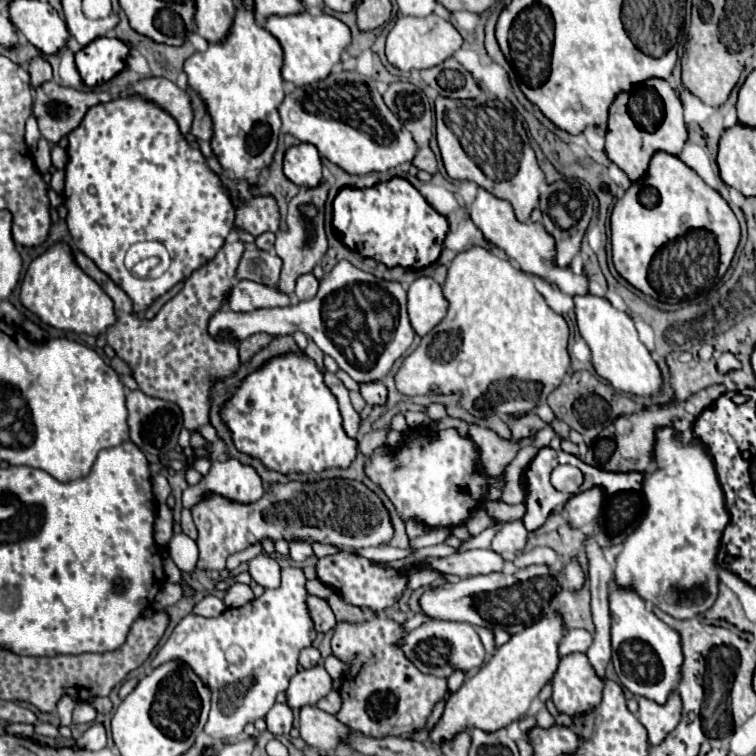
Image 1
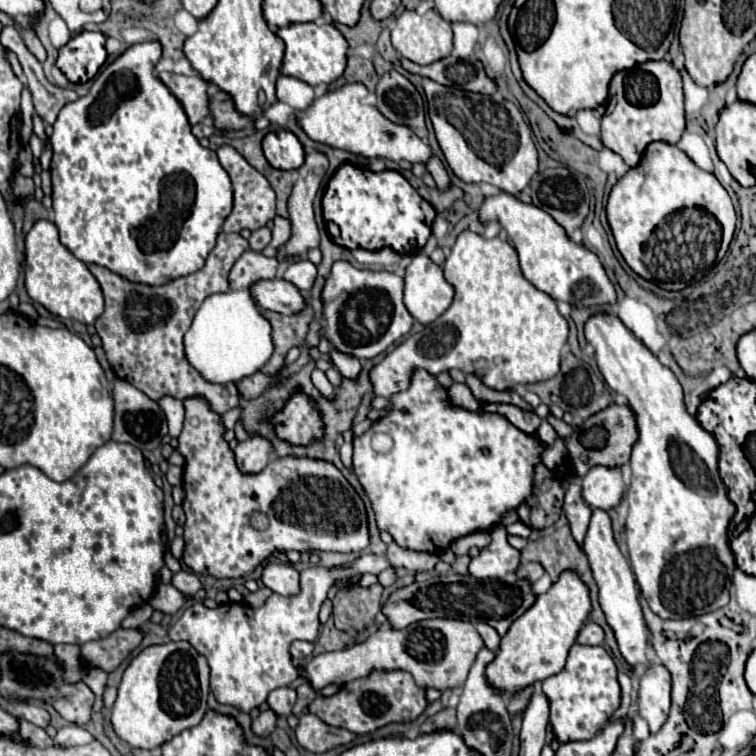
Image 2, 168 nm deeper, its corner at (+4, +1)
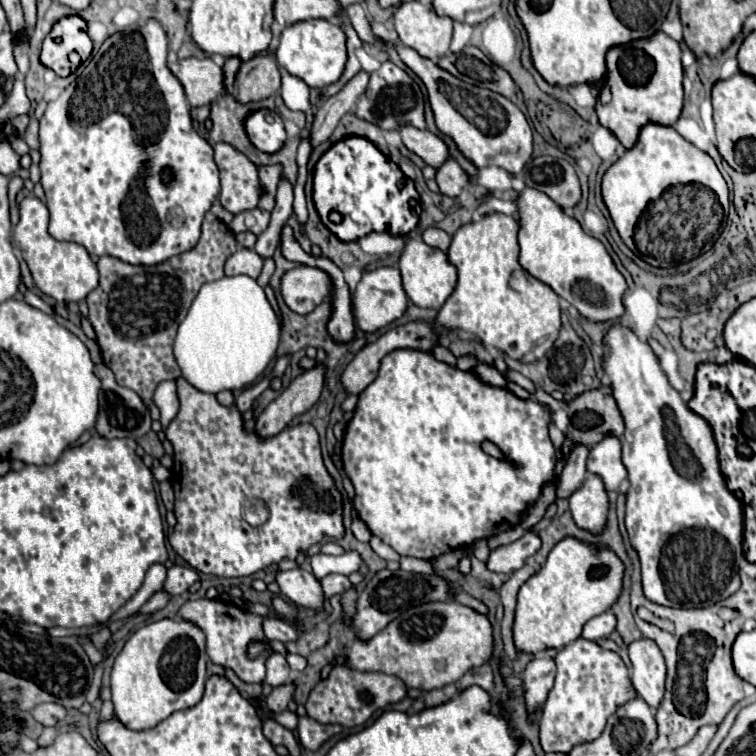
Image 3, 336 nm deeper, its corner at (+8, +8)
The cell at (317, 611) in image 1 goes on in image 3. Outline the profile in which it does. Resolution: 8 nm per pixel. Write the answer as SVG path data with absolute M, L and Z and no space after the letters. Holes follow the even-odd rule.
M328 574L322 578L322 588L324 588L324 596L330 598L334 594L342 594L350 588L350 580L348 576L342 576L342 574Z

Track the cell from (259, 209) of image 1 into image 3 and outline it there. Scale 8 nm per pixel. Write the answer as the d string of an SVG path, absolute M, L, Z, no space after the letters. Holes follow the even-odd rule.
M228 144L214 146L214 160L220 170L220 204L232 214L256 208L260 200L256 166Z

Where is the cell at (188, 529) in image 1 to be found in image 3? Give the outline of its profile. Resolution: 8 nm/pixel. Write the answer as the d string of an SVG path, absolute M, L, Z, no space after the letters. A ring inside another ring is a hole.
M164 480L164 482L160 482L160 498L162 499L166 510L173 511L175 496L170 481Z

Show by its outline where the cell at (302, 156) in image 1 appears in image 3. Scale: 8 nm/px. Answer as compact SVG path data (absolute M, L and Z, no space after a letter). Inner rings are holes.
M254 110L244 118L244 128L250 142L262 152L278 152L286 142L282 118L274 110Z

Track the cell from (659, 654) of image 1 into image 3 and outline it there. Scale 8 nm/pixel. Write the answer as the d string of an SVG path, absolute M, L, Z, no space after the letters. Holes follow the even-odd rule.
M586 476L582 486L570 496L570 510L580 528L590 532L600 532L604 528L608 514L608 496L600 476Z

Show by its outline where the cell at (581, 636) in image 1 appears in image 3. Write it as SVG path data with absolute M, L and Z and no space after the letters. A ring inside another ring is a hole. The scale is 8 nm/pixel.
M608 610L604 614L598 614L598 616L590 618L584 624L582 638L586 638L586 640L600 640L600 638L610 636L614 630L616 630L616 616L614 616L612 610Z

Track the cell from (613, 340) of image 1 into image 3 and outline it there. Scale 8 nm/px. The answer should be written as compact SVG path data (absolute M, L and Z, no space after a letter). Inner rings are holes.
M612 326L604 344L608 346L604 370L610 376L612 396L626 424L622 442L622 460L630 480L626 494L626 528L640 556L644 594L652 602L672 608L706 608L726 600L740 588L738 566L742 562L744 512L742 502L724 484L712 430L670 386L652 348L640 342L632 330Z

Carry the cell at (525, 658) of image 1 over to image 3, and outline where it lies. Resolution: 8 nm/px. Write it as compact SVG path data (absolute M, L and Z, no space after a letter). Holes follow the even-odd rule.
M566 536L562 538L548 554L544 566L528 578L528 582L518 592L516 604L516 618L514 618L514 644L522 652L542 652L546 648L564 648L566 644L574 642L582 634L582 626L592 618L616 604L622 592L622 578L624 578L624 564L622 560L608 548L582 542L578 538Z

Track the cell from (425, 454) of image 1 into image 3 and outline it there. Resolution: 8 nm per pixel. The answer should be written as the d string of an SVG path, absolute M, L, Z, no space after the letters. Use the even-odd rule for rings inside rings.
M392 350L386 354L380 362L378 376L374 378L372 384L368 384L360 394L358 394L358 404L354 408L354 416L346 426L344 434L344 444L342 444L342 464L344 472L352 480L354 486L354 506L360 516L360 520L370 528L374 536L378 536L382 542L392 546L398 554L402 556L414 556L422 560L432 560L438 558L440 554L446 554L448 550L456 550L462 546L470 546L476 540L482 538L492 538L498 532L504 532L516 524L520 524L524 510L534 504L544 488L554 476L554 466L556 466L556 450L548 438L548 424L550 424L550 408L546 404L540 404L532 398L518 398L506 388L496 388L486 382L482 382L474 372L462 372L456 366L450 366L446 362L436 360L430 352L422 350ZM490 440L494 442L504 458L492 458L482 450L482 442Z

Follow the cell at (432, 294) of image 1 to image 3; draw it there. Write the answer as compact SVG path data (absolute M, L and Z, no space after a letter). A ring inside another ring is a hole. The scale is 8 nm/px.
M418 238L406 240L406 248L400 256L400 272L402 272L402 284L408 298L420 308L438 310L448 300L448 296L454 292L454 286L456 286L456 266L448 260L448 254L428 246L424 240L418 240Z

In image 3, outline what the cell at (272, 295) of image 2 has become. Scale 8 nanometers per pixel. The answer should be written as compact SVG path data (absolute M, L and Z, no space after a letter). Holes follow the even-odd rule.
M298 266L284 274L282 278L282 298L298 314L312 312L330 292L334 284L332 278L312 266Z

